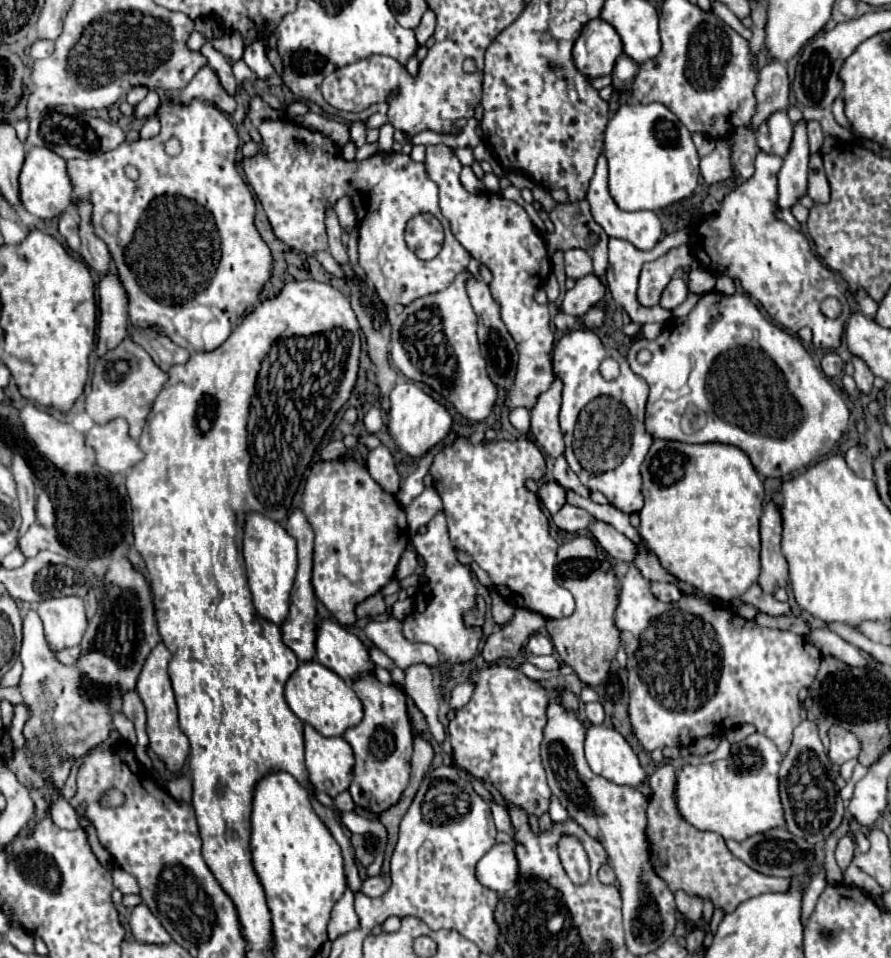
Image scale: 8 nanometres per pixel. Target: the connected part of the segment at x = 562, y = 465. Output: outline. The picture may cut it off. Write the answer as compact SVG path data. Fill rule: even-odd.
M564 456L556 458L556 462L554 462L554 478L556 478L556 482L562 484L566 490L574 490L574 492L580 494L580 496L588 496L588 494L590 494L590 490L580 484L578 476L574 476L574 470L566 464L566 458L564 458Z

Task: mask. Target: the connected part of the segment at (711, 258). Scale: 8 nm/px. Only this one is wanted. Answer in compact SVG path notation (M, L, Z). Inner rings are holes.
M760 150L756 156L754 176L734 188L714 216L702 218L698 226L692 228L690 250L702 262L704 270L718 276L730 276L740 282L742 288L758 300L782 328L790 330L790 334L808 326L814 334L812 342L816 348L834 350L840 346L850 306L846 296L838 290L834 274L812 254L810 242L804 234L774 218L774 212L778 210L776 174L780 166L780 156L770 156ZM828 296L838 298L842 304L842 314L834 320L820 312L820 304Z

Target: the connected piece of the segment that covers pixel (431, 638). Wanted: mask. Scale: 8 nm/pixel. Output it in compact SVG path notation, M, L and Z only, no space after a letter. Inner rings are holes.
M438 512L430 520L426 534L412 532L410 538L412 538L412 544L416 548L416 552L426 562L424 574L428 578L428 584L426 584L426 596L424 598L422 598L422 588L418 590L420 596L418 594L414 596L416 610L408 618L402 620L402 634L410 642L432 644L452 664L470 662L478 652L478 644L484 638L484 632L482 632L480 626L470 628L466 624L466 620L462 620L462 612L466 612L466 608L474 608L476 586L474 586L470 570L456 560L454 548L452 548L450 538L448 538L446 516L442 512Z

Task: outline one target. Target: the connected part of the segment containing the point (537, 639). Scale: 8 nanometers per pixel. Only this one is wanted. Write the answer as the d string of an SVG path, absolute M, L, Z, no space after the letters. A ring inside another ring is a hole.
M534 634L530 636L528 644L526 644L526 650L530 654L536 654L536 656L542 656L542 654L552 654L554 652L554 646L552 646L552 640L548 636L542 636L542 634Z

